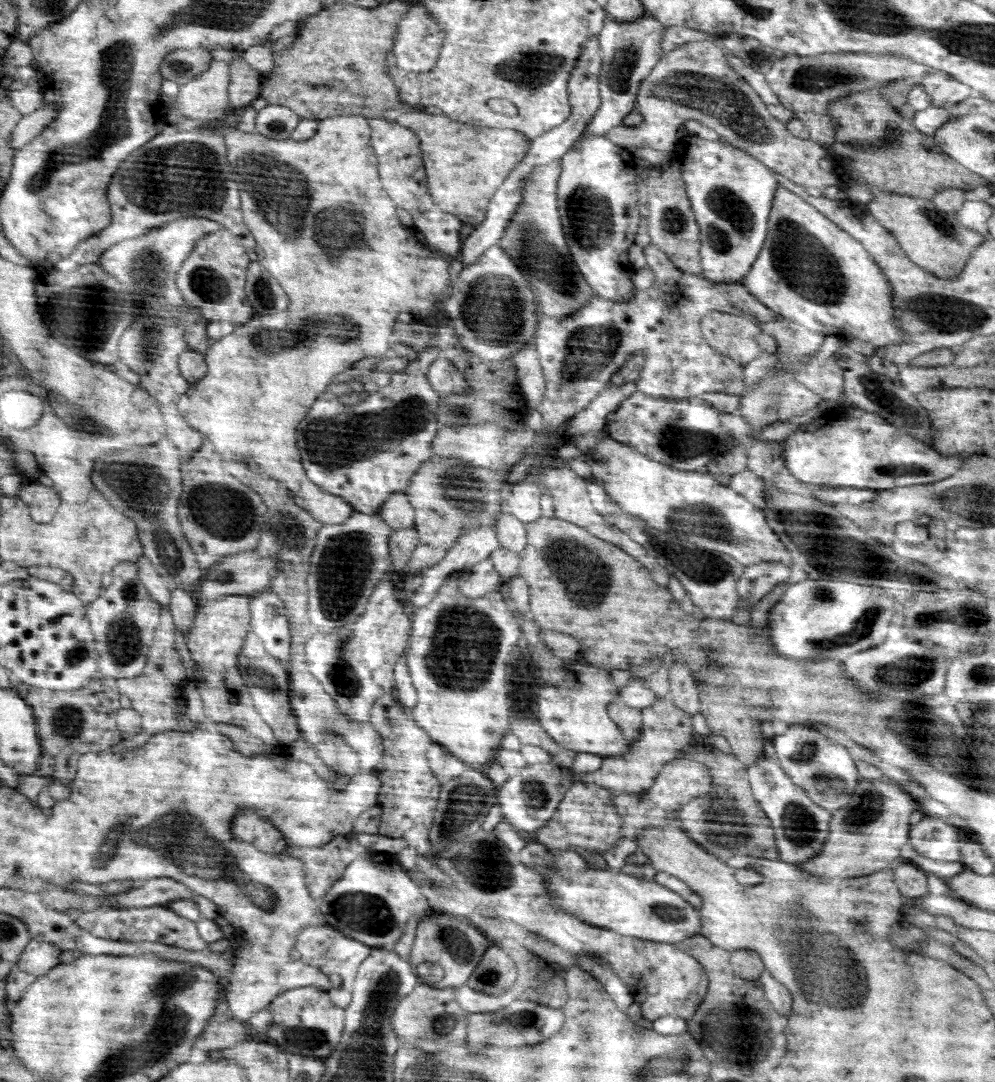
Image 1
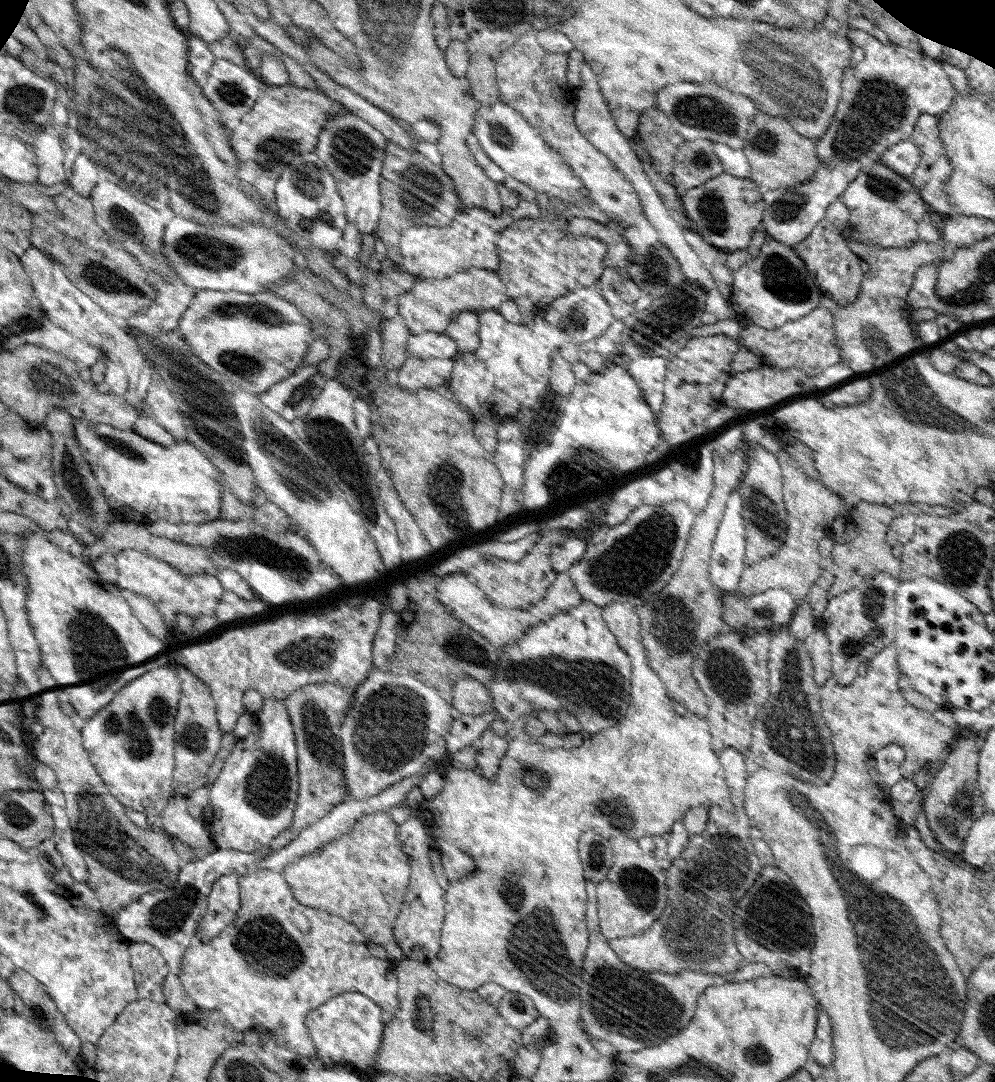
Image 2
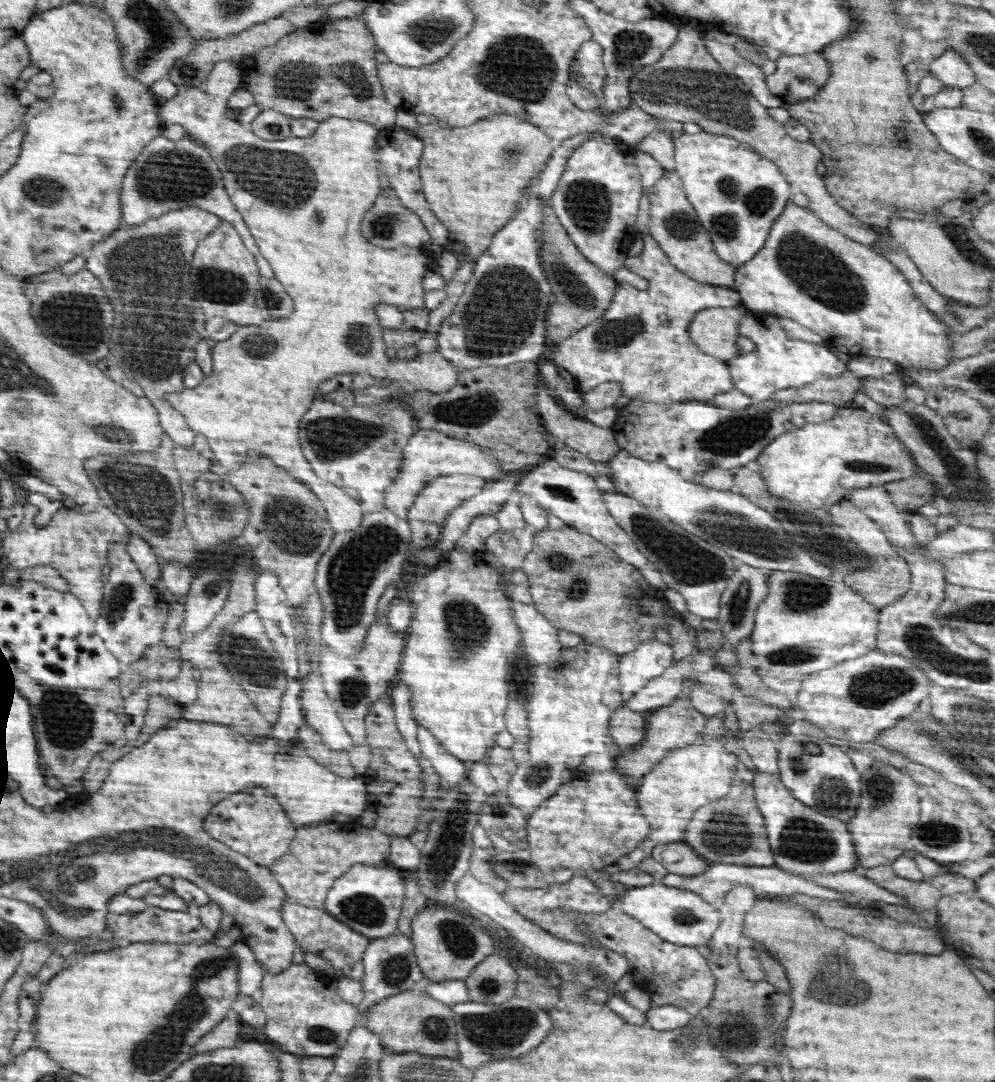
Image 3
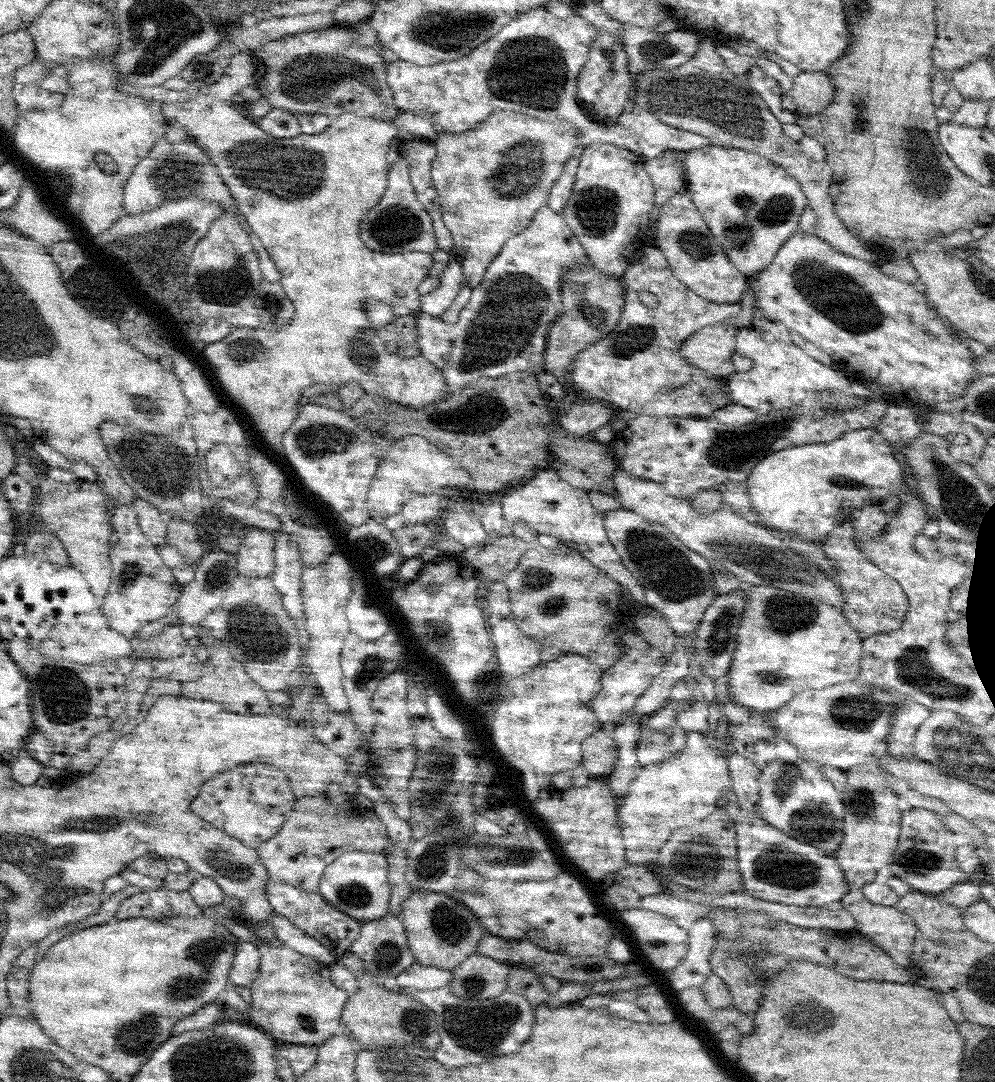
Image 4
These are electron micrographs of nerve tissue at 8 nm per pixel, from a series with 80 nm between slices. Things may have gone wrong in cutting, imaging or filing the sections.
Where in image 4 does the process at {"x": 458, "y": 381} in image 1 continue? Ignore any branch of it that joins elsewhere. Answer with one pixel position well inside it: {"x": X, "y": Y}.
{"x": 305, "y": 195}

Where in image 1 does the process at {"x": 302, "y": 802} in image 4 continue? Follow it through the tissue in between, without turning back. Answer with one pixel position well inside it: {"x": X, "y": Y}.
{"x": 324, "y": 865}

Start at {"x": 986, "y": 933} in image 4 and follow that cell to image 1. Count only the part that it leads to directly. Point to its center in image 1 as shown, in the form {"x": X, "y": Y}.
{"x": 987, "y": 892}

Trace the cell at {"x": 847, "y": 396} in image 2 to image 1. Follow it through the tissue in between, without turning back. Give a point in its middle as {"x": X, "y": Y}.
{"x": 248, "y": 826}

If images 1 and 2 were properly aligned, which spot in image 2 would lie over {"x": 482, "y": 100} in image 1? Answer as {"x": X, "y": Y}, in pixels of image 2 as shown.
{"x": 317, "y": 937}

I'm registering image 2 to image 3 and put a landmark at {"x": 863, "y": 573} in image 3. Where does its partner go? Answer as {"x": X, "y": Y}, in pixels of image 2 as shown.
{"x": 185, "y": 362}

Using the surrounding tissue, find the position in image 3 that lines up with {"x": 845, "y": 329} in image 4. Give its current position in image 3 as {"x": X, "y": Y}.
{"x": 838, "y": 310}

